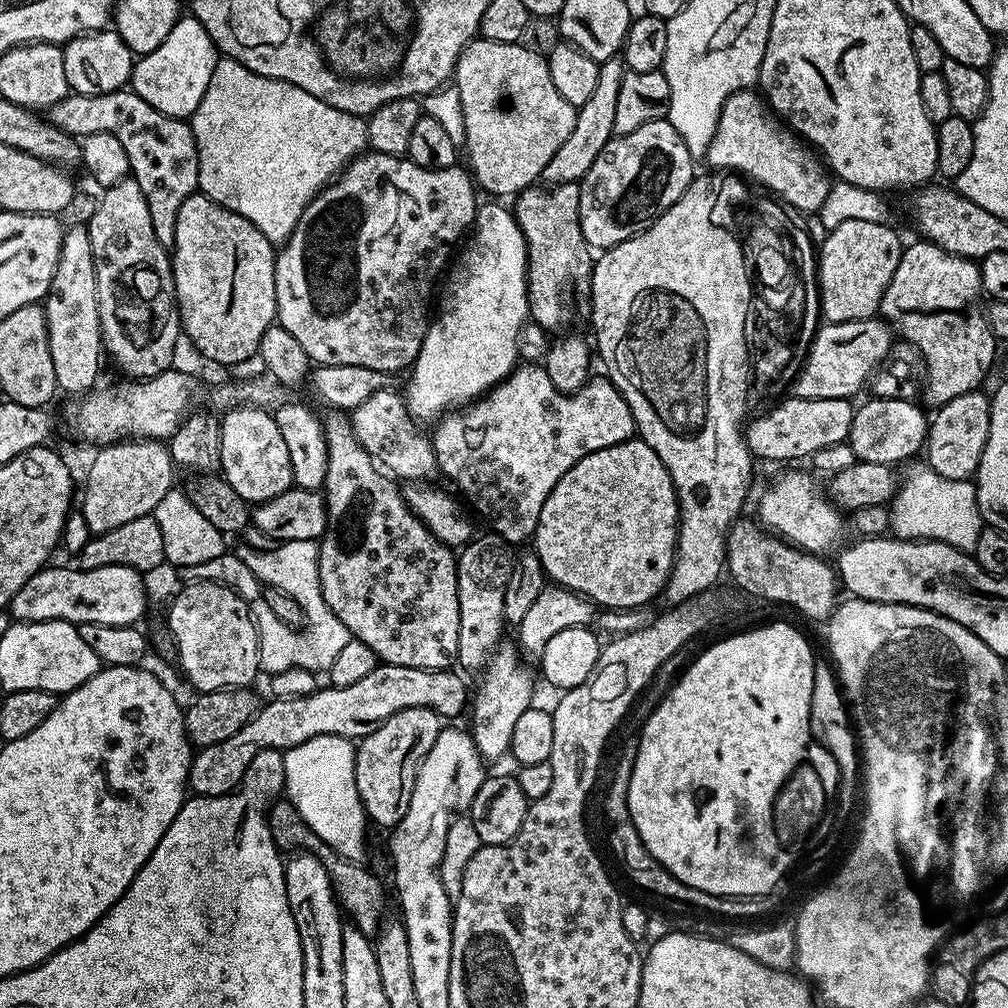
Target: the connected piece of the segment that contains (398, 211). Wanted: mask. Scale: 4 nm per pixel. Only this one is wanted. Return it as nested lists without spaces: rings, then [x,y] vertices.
[[[368,150],[357,156],[331,184],[325,186],[305,206],[294,230],[288,235],[287,240],[279,245],[274,282],[276,283],[276,320],[286,330],[290,330],[290,334],[294,334],[294,342],[298,342],[302,350],[306,350],[309,361],[317,365],[370,366],[370,370],[382,370],[389,374],[400,372],[403,368],[404,371],[411,369],[412,364],[418,358],[418,350],[422,350],[422,338],[426,338],[426,330],[430,323],[428,303],[431,300],[433,303],[434,300],[432,283],[435,282],[436,275],[440,271],[440,275],[445,271],[449,263],[448,244],[459,245],[471,229],[472,221],[476,219],[478,207],[476,192],[478,193],[478,188],[473,177],[463,167],[423,168],[404,156],[391,156]]]

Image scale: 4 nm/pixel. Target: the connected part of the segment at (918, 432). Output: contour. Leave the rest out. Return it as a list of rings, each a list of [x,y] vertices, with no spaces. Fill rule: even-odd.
[[[868,398],[864,405],[857,407],[852,413],[852,425],[848,431],[847,443],[853,448],[857,460],[862,462],[882,462],[883,464],[899,465],[899,460],[908,462],[913,459],[916,451],[925,447],[928,438],[929,417],[924,417],[925,409],[912,400],[886,400]]]

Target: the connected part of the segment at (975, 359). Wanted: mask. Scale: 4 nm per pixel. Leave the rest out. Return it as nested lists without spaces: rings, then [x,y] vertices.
[[[919,242],[903,249],[898,262],[898,270],[894,270],[894,278],[890,278],[890,286],[886,286],[886,294],[882,294],[879,315],[894,329],[901,341],[907,342],[921,353],[926,369],[926,383],[922,388],[923,403],[932,404],[933,409],[941,408],[950,398],[958,398],[958,394],[975,392],[981,387],[984,375],[992,368],[996,360],[996,335],[990,330],[985,309],[980,308],[980,265],[975,260],[967,260],[965,256],[955,256],[942,250],[931,242]]]

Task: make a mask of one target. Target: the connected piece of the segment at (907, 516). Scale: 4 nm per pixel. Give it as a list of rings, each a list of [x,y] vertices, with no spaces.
[[[926,462],[916,463],[905,467],[909,468],[902,472],[896,495],[890,501],[891,531],[901,540],[949,544],[959,552],[975,553],[978,534],[986,527],[986,521],[980,514],[975,483],[972,480],[942,478],[934,474]]]

